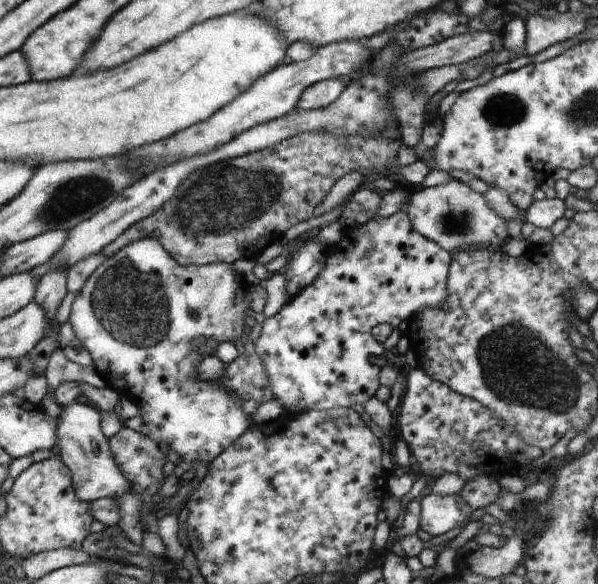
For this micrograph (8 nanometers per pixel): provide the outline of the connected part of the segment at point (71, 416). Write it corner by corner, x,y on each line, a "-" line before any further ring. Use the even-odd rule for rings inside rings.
77,400
67,407
59,416
61,423
57,427
59,451
62,462
67,465
73,474
73,486
77,497
83,502
91,502
101,498
121,496
127,493
130,485
128,479
118,470
113,461
108,444
108,435
101,431
101,416
93,407

